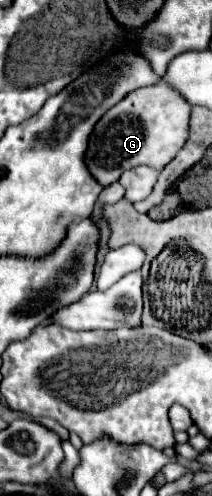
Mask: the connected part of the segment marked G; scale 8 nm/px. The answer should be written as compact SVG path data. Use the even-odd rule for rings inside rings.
M153 84L127 94L95 124L85 152L85 164L101 186L119 180L123 170L151 166L161 170L181 150L189 136L191 106L167 84Z

